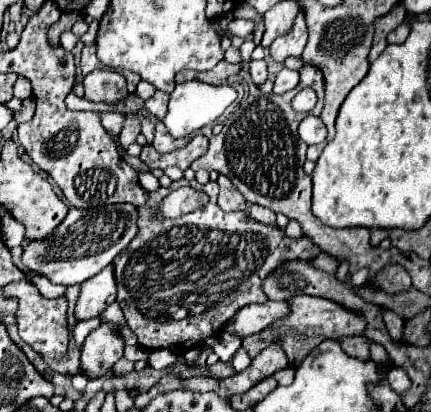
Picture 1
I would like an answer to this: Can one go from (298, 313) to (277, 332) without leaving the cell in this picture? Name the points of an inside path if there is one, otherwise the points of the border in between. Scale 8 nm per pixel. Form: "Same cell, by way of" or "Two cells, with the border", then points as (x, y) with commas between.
Same cell, by way of (288, 324)

